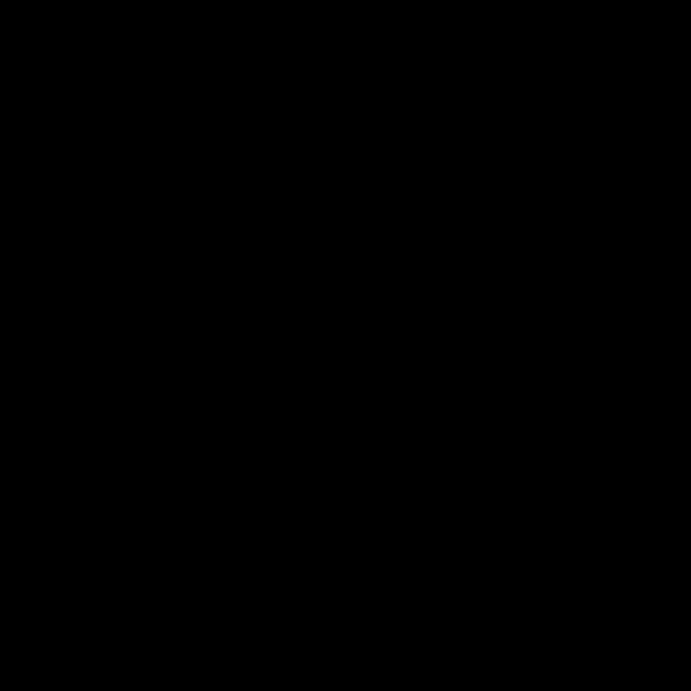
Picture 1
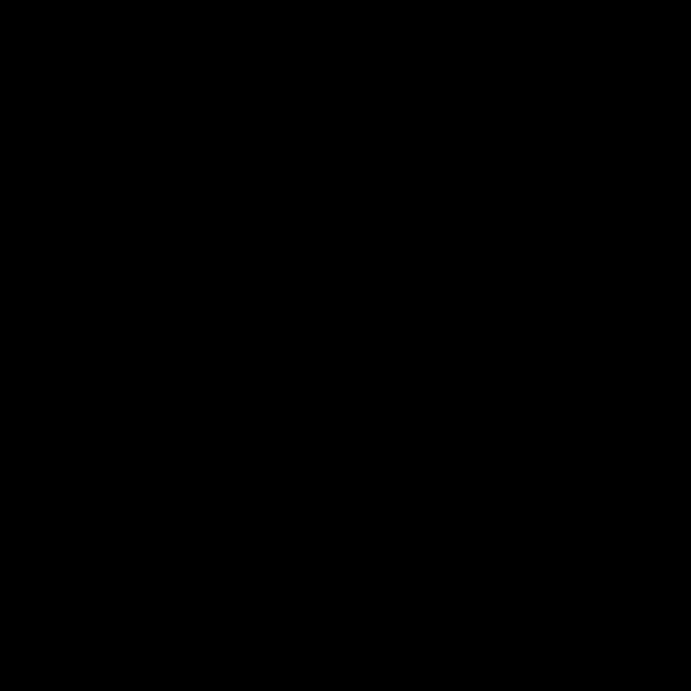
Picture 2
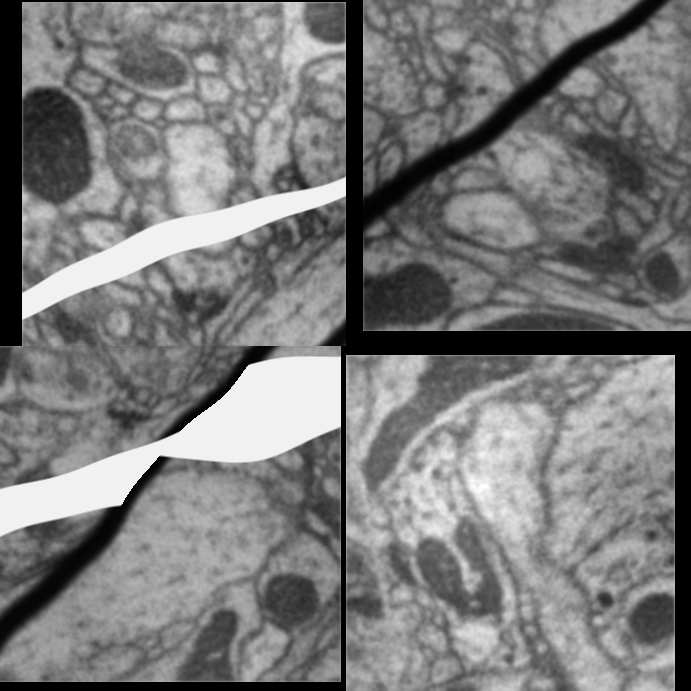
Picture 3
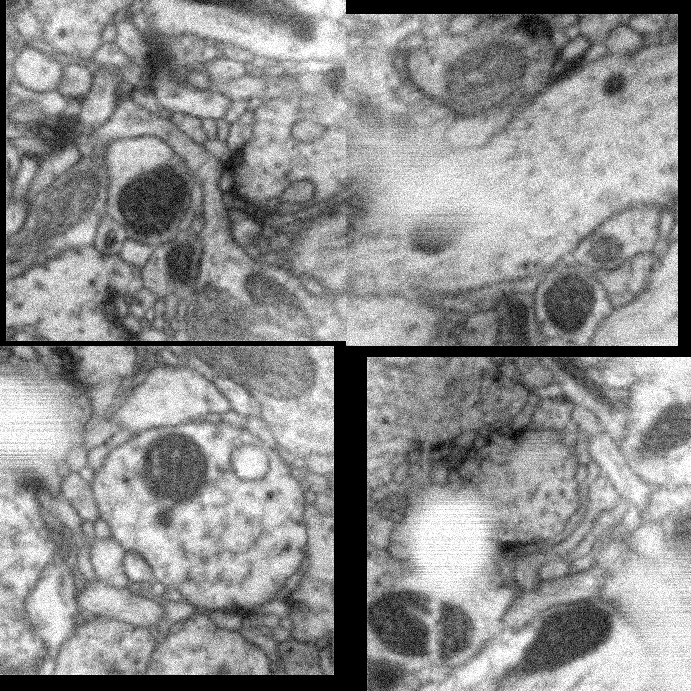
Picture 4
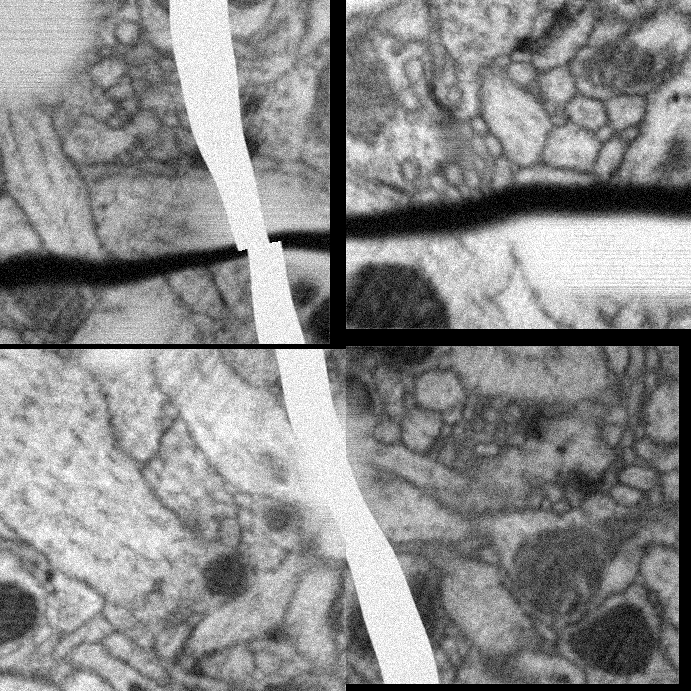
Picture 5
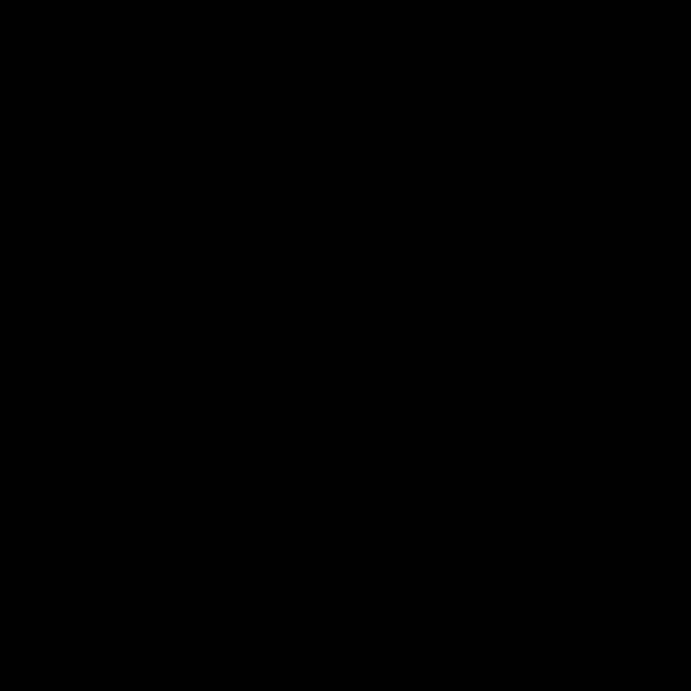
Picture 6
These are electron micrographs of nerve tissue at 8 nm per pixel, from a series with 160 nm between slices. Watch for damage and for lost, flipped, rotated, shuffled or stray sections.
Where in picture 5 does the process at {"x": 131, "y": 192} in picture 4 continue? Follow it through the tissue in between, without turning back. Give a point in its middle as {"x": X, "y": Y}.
{"x": 520, "y": 124}

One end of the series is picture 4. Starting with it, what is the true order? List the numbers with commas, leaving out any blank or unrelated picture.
4, 3, 5

